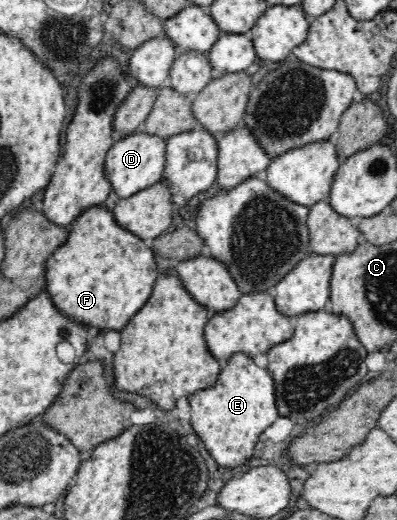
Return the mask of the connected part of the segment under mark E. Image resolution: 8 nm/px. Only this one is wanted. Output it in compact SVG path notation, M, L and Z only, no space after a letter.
M236 353L223 365L213 388L188 397L192 428L218 466L237 468L254 460L259 435L279 418L274 390L275 380L269 370L256 366L251 357Z

